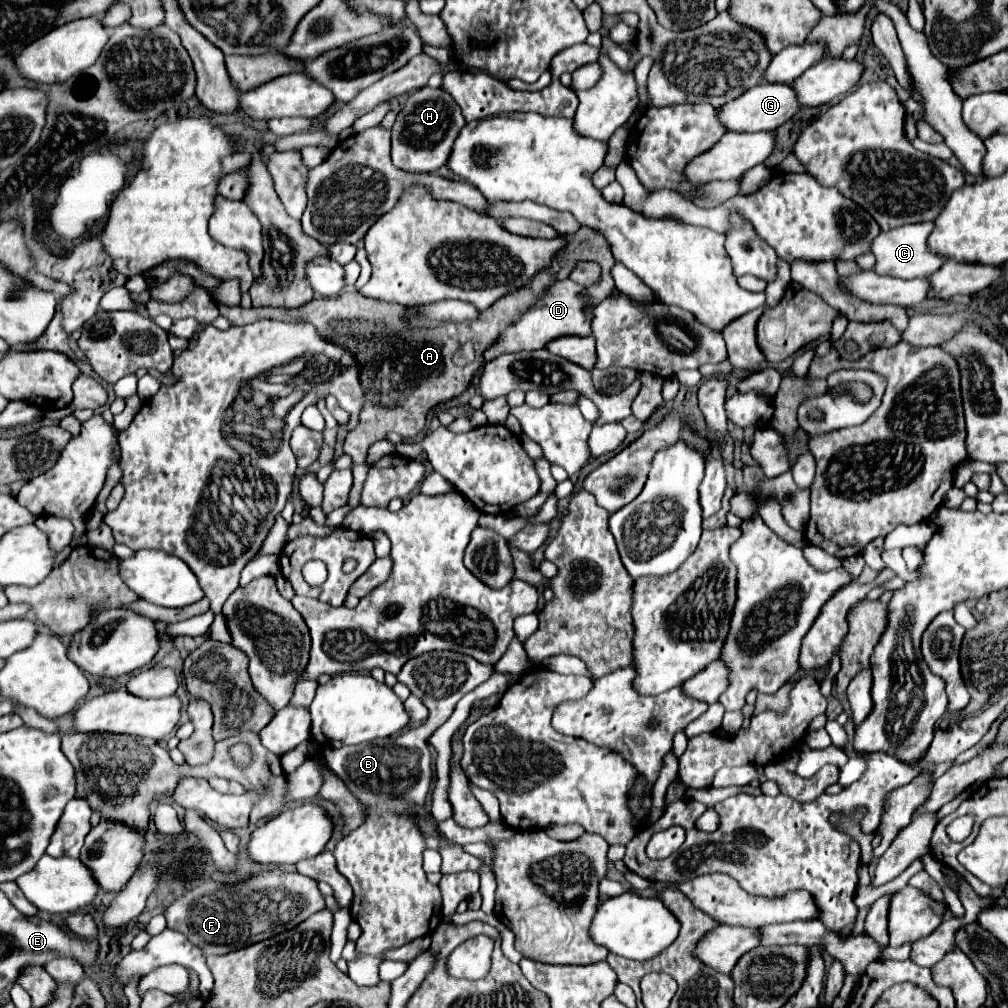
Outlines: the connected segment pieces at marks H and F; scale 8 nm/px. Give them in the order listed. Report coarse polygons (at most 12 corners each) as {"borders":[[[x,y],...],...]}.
{"borders":[[[440,88],[416,90],[392,126],[392,164],[436,172],[466,124]],[[298,872],[204,882],[164,916],[204,956],[286,932],[324,898]]]}

